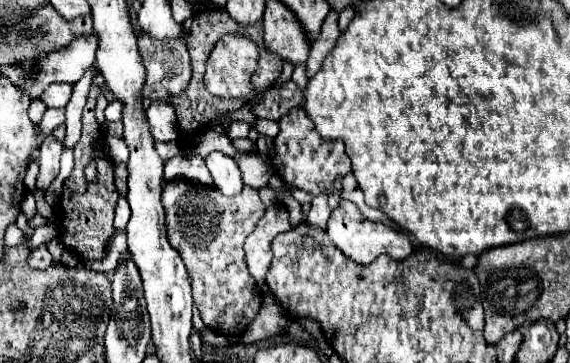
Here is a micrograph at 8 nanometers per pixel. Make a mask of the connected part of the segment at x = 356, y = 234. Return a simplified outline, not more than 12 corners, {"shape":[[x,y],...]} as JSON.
{"shape":[[355,203],[331,211],[327,233],[355,263],[413,253],[409,235],[369,221]]}

